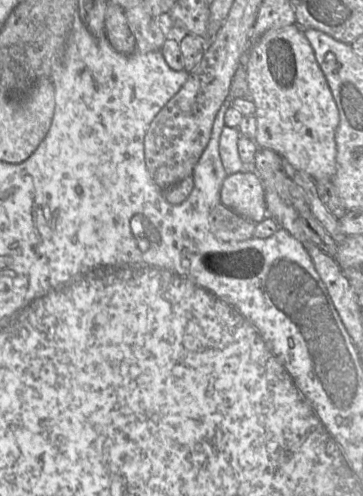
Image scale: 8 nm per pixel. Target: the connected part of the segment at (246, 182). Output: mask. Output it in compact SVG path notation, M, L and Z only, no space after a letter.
M253 172L228 175L222 184L220 200L224 206L254 223L267 217L264 187Z

